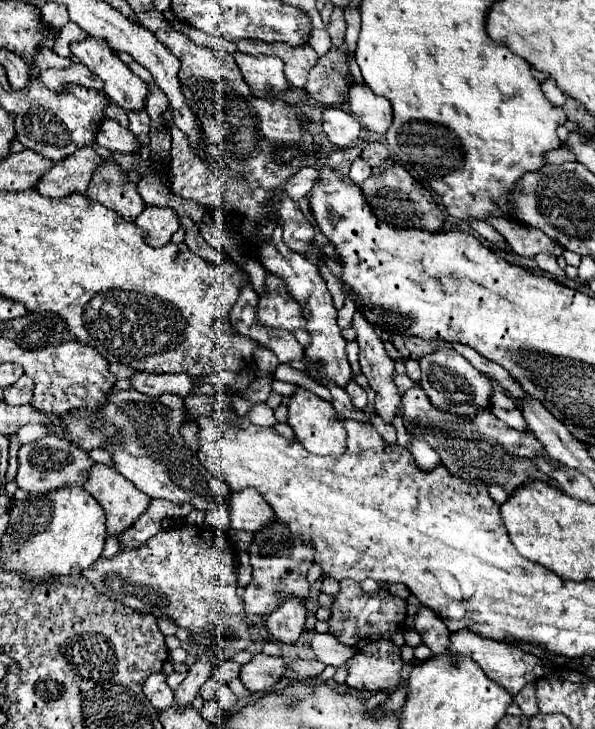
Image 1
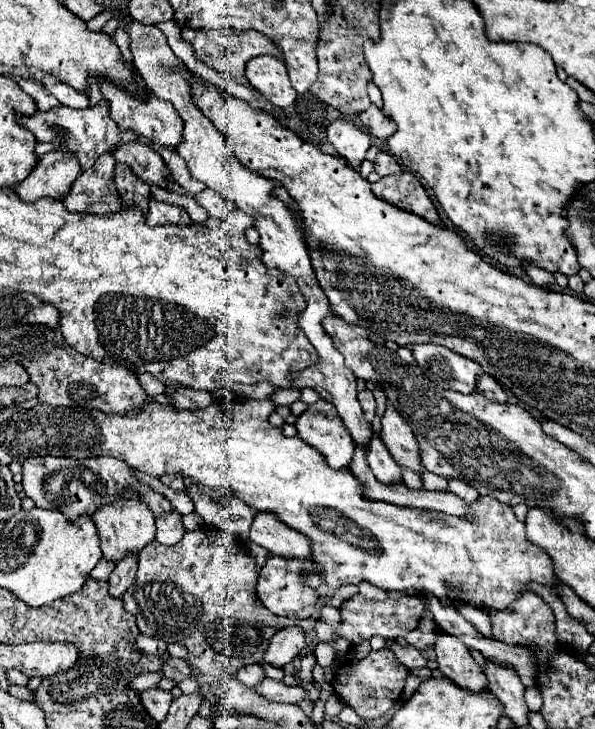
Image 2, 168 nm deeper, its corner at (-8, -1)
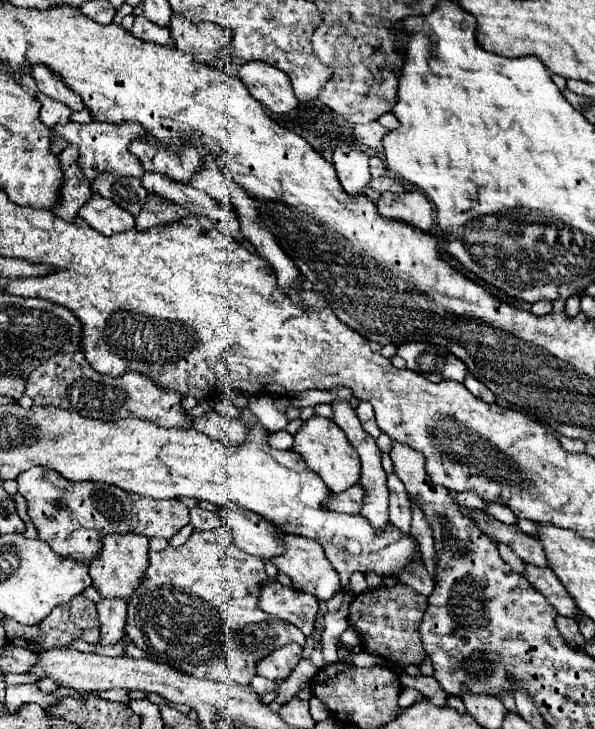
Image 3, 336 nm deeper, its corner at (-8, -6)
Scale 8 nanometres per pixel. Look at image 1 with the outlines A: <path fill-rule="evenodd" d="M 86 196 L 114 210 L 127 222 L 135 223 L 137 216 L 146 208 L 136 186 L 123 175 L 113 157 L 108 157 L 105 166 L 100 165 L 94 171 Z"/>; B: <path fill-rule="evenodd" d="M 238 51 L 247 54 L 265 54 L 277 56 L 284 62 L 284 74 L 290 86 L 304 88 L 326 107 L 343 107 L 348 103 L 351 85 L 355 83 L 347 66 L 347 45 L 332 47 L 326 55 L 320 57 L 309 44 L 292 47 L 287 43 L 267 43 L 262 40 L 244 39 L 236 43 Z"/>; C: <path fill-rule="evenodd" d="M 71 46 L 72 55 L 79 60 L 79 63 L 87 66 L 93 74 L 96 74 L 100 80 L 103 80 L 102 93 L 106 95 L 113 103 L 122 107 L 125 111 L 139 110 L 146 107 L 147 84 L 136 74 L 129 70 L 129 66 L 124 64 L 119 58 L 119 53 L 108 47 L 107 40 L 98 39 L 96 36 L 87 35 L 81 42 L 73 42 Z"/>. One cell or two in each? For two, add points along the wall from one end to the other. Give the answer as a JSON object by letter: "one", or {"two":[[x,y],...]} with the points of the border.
{"A":"one","B":{"two":[[319,56],[316,64],[307,73],[304,87]]},"C":"one"}

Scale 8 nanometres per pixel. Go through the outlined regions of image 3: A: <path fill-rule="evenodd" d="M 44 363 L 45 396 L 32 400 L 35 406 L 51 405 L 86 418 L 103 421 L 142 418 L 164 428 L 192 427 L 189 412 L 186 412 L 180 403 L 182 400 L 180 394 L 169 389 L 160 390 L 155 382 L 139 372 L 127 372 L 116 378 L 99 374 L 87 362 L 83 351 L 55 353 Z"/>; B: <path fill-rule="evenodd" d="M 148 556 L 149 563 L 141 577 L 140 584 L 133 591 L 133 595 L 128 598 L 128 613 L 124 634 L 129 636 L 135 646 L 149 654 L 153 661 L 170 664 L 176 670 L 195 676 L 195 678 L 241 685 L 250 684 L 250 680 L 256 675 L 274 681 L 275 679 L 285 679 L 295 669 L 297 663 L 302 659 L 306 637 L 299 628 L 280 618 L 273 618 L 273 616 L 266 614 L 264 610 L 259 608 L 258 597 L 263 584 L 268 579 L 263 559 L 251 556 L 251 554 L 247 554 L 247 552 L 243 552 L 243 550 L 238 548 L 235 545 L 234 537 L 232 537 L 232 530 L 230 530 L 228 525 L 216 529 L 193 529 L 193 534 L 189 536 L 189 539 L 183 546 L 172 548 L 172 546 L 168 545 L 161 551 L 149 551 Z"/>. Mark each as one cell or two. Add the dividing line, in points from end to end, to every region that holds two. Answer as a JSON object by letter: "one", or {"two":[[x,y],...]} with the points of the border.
{"A":"one","B":{"two":[[302,647],[295,642],[277,647],[255,665],[256,674]]}}

